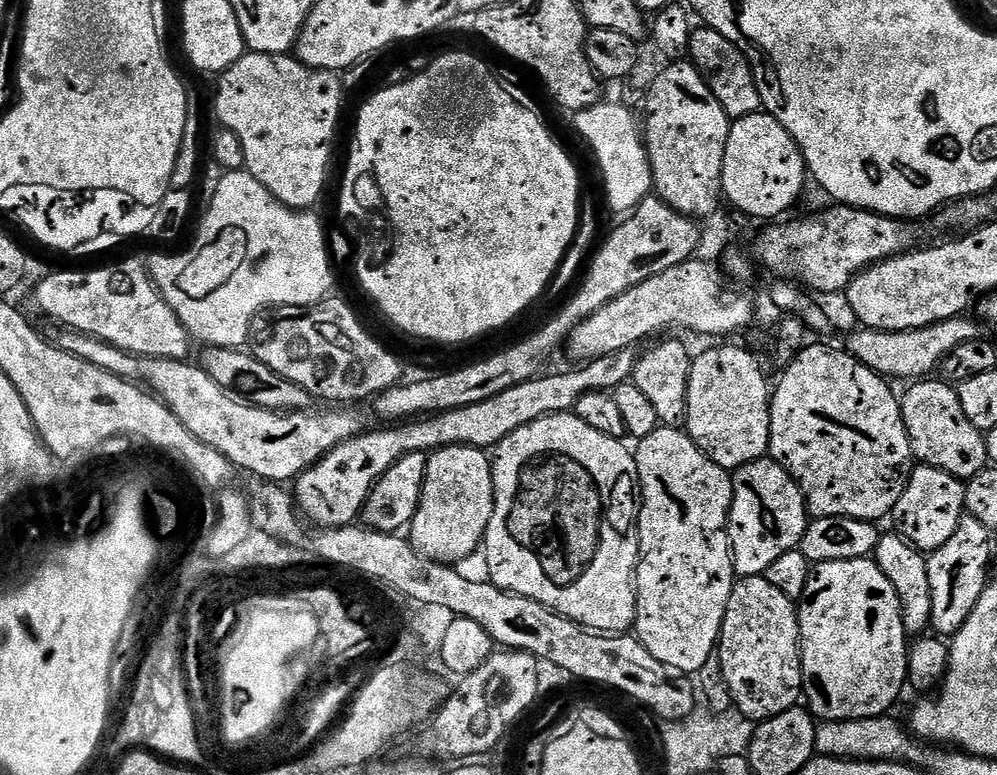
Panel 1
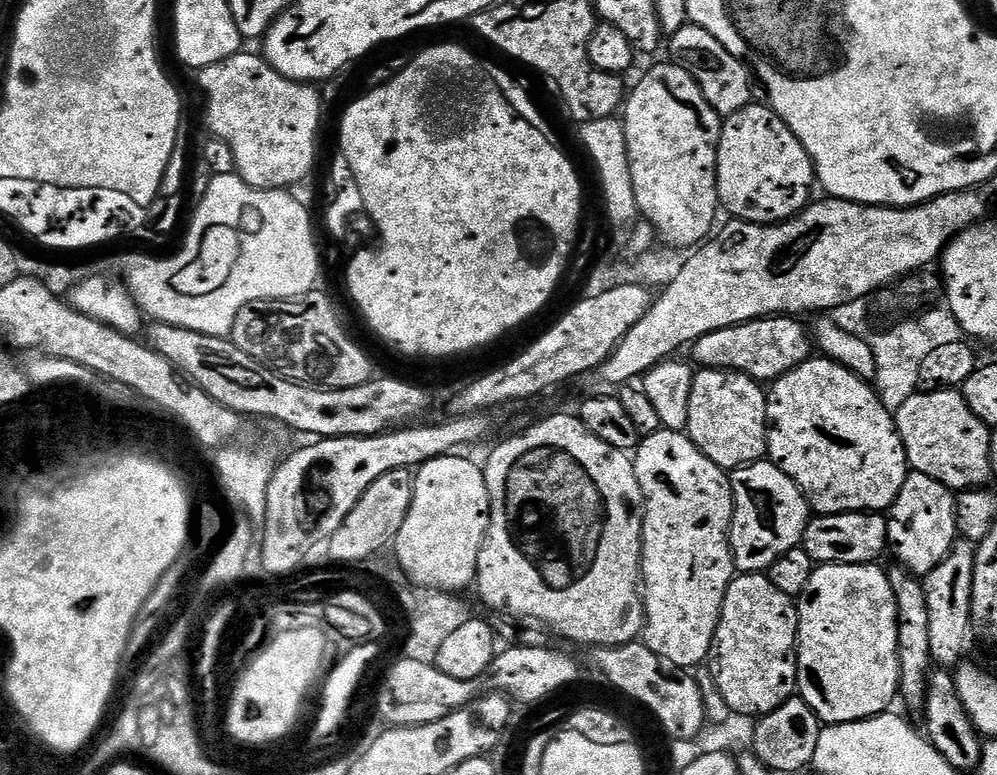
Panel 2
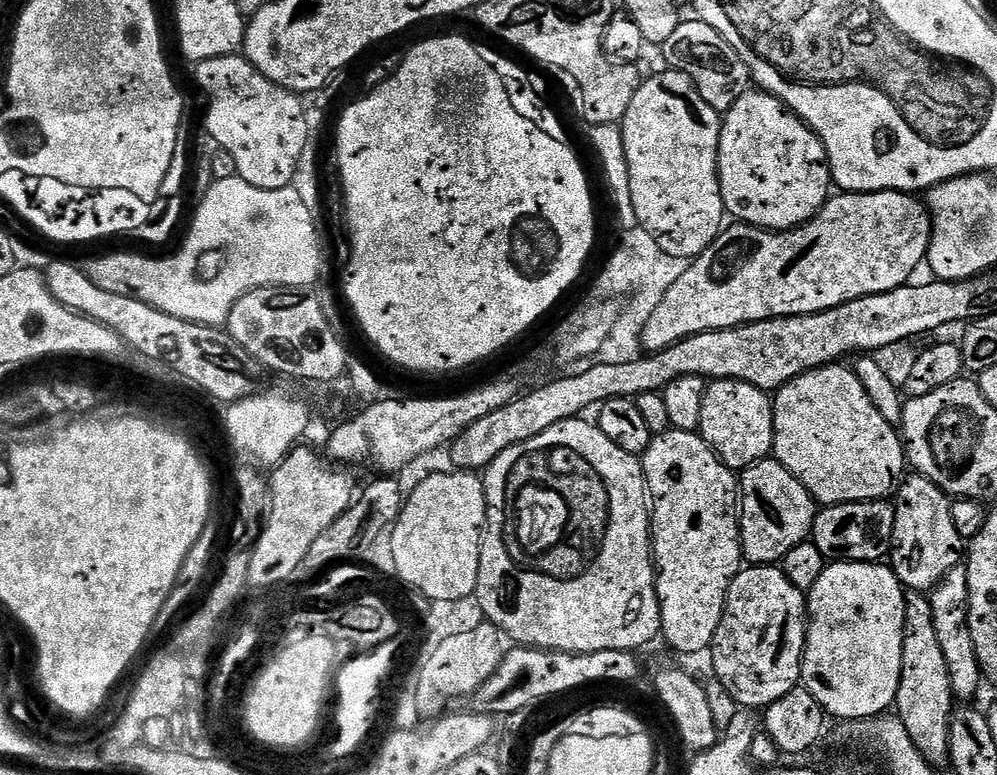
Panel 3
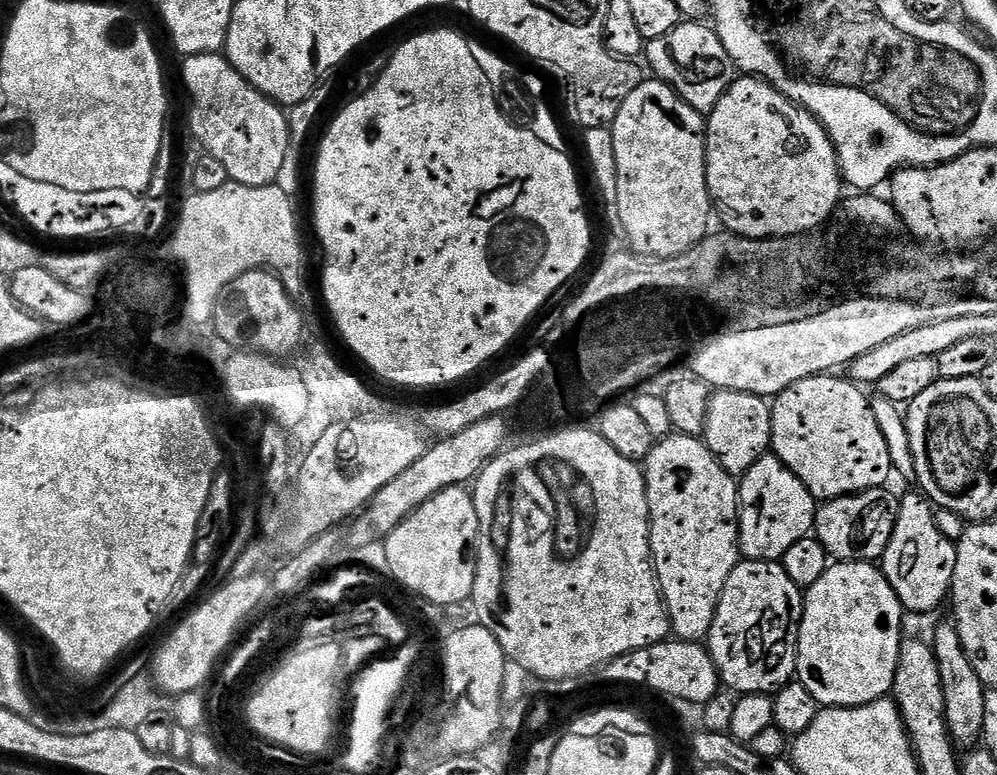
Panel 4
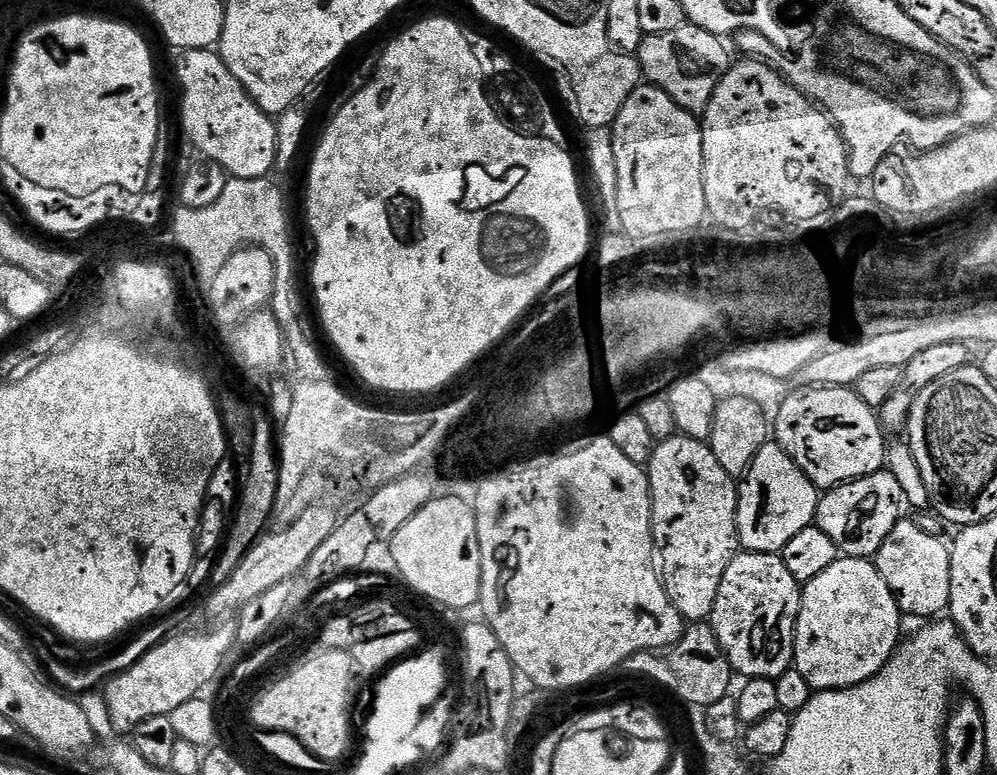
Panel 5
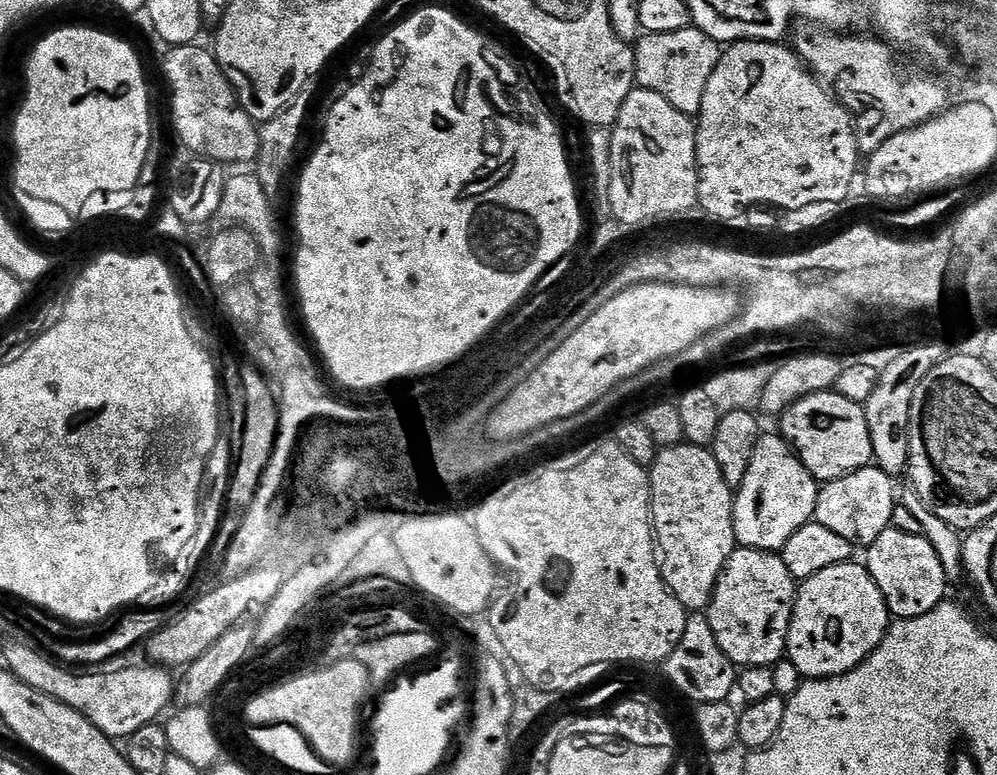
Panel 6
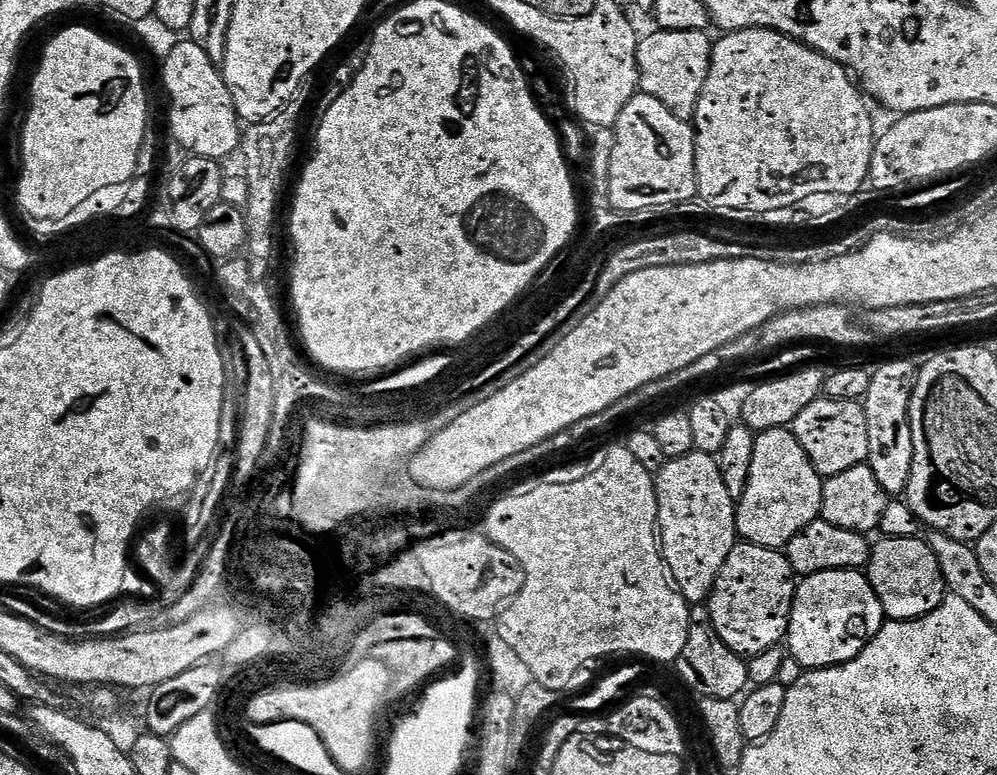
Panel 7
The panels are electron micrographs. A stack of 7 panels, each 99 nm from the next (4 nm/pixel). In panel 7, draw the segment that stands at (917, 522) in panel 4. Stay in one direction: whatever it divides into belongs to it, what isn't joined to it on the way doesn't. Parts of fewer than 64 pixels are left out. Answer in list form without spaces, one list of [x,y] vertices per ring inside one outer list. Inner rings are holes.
[[[915,536],[884,538],[879,542],[881,544],[877,543],[872,549],[866,575],[882,602],[885,617],[888,620],[917,620],[931,616],[946,595],[944,576],[931,546]]]

